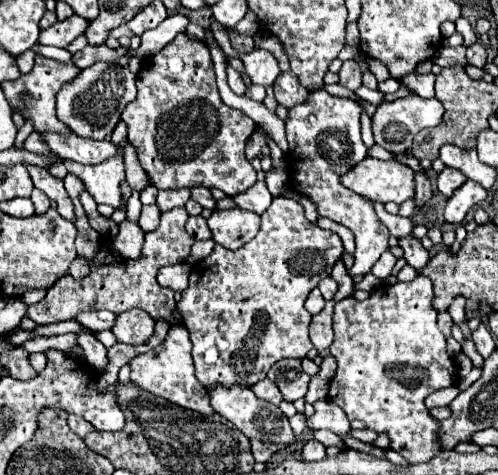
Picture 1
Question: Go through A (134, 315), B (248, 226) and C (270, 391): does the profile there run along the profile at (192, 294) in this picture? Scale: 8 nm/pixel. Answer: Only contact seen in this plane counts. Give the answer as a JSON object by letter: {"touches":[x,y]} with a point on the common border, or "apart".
{"A":"apart","B":{"touches":[244,243]},"C":{"touches":[257,382]}}

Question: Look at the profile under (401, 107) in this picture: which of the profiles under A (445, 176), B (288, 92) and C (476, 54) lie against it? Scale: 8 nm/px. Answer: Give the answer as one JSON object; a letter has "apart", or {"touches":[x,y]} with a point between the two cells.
{"A":"apart","B":"apart","C":"apart"}

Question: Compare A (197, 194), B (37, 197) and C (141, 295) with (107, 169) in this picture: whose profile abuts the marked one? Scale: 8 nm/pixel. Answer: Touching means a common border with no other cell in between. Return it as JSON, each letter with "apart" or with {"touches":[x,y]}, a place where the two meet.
{"A":"apart","B":"apart","C":{"touches":[79,179]}}

